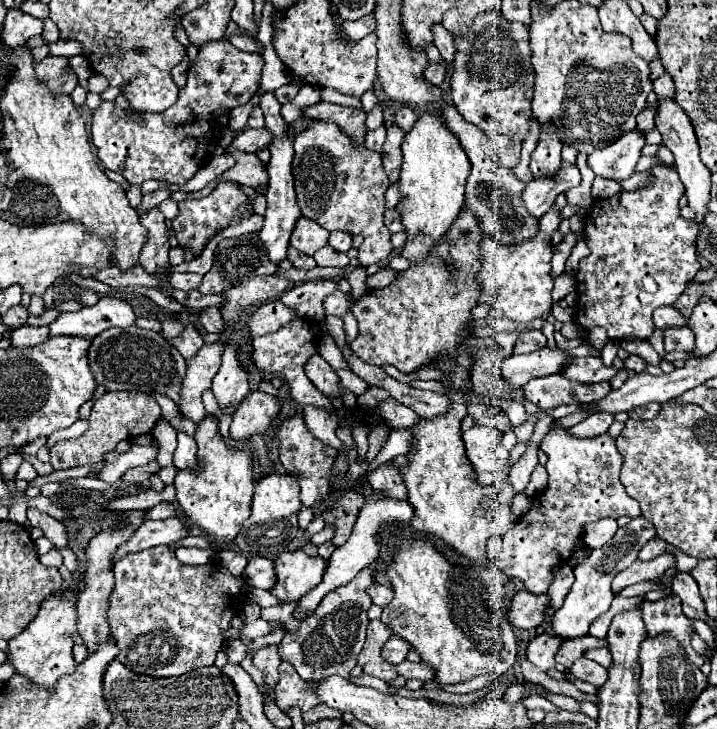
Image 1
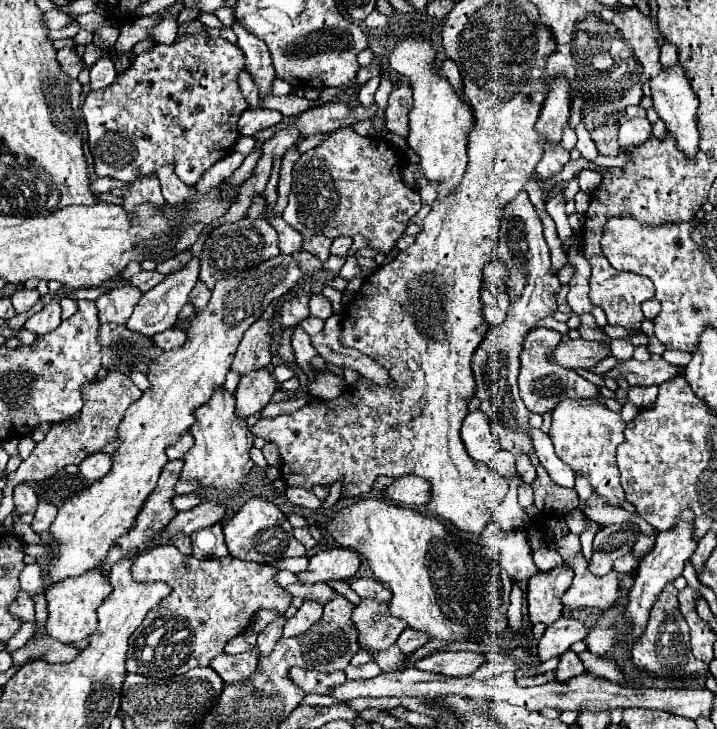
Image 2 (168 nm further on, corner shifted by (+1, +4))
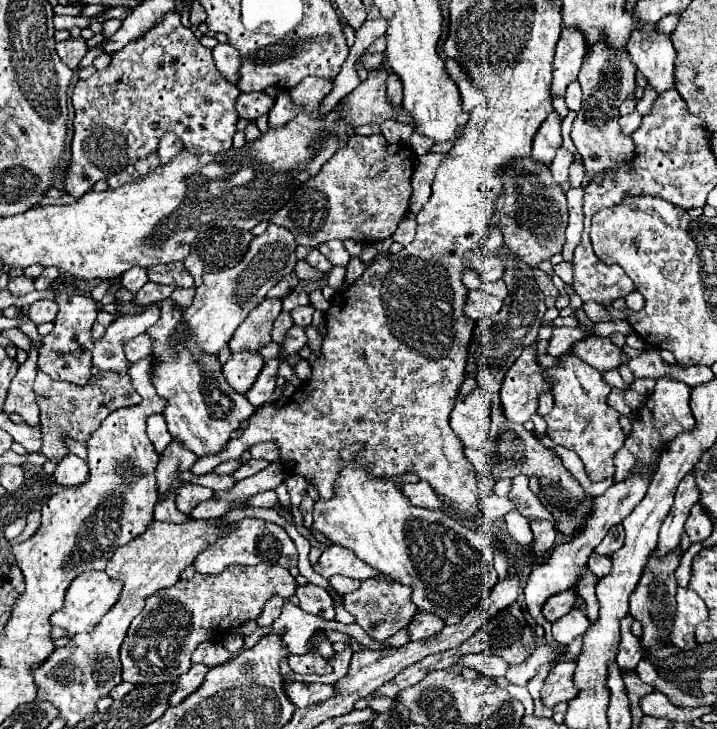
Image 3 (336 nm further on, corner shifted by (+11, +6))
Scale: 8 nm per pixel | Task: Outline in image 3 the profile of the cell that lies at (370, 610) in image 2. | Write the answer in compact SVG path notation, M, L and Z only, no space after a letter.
M363 580L359 590L345 594L345 608L357 618L357 624L377 642L383 642L391 638L397 630L405 628L413 616L417 614L417 606L411 602L411 588L399 582L389 582L389 580Z

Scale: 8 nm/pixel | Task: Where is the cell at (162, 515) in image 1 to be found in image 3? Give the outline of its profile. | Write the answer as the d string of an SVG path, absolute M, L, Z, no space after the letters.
M185 484L183 488L177 490L177 510L181 514L187 514L197 506L201 504L203 500L209 500L213 496L213 490L211 488L205 488L205 486L197 486L197 484Z

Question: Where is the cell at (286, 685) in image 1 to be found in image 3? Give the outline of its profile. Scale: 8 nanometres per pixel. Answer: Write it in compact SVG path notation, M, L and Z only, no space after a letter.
M315 650L307 652L305 656L289 656L289 666L293 672L303 672L303 674L329 674L331 672L331 666Z

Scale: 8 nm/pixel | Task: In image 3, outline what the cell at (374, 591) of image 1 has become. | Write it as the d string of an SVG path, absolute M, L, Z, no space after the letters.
M333 576L333 578L329 578L329 582L331 582L331 586L333 586L333 590L337 592L337 594L347 594L347 592L353 592L353 590L357 590L359 588L359 580L353 580L353 578L345 578L345 576Z

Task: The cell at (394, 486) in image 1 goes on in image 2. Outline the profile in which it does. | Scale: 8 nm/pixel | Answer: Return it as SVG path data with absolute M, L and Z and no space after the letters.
M401 476L391 486L383 488L383 494L401 506L425 506L429 498L429 482L419 476Z

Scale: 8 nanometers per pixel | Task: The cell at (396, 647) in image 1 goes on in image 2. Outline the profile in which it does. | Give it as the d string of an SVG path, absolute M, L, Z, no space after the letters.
M405 628L405 630L401 632L401 636L399 636L399 640L395 642L395 646L397 646L405 656L411 656L417 648L421 648L421 646L427 644L427 642L429 642L427 634L419 634L419 632L411 630L411 628Z

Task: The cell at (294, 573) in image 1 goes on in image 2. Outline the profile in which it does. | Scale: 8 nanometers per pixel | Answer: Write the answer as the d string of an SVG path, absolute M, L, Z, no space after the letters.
M333 548L333 550L319 550L313 556L309 556L307 570L299 572L297 578L303 584L317 584L317 582L329 582L329 580L347 580L359 570L359 556L345 548Z

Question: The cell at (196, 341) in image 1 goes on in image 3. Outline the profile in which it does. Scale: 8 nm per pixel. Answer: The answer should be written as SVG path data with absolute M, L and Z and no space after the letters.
M147 334L135 336L129 342L125 342L123 346L125 346L125 356L127 356L129 364L133 364L133 362L137 362L141 358L147 358L151 354L151 340L149 340Z

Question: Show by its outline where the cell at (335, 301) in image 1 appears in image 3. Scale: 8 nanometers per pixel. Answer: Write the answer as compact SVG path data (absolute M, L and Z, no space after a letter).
M299 306L299 308L295 308L295 310L291 312L291 318L293 318L293 324L295 324L295 326L305 328L305 326L309 326L311 320L313 320L313 308L311 308L311 306Z

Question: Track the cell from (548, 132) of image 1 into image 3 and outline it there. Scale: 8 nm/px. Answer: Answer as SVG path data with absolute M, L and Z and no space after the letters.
M563 28L553 62L553 86L551 86L553 98L563 96L569 80L577 78L585 52L587 52L585 34L577 28Z

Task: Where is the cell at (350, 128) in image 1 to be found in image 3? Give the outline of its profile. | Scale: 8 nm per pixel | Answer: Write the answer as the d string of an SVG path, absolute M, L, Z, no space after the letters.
M249 92L249 94L241 94L235 100L235 110L239 112L241 118L245 120L255 120L263 114L269 112L269 108L273 106L273 98L263 94L263 92Z

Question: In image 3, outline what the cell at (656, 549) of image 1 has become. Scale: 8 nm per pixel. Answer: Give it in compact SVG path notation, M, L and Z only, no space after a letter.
M591 554L587 566L589 566L589 570L591 570L597 578L601 578L601 576L607 576L607 574L609 574L609 570L611 570L611 558L599 556L599 554Z

